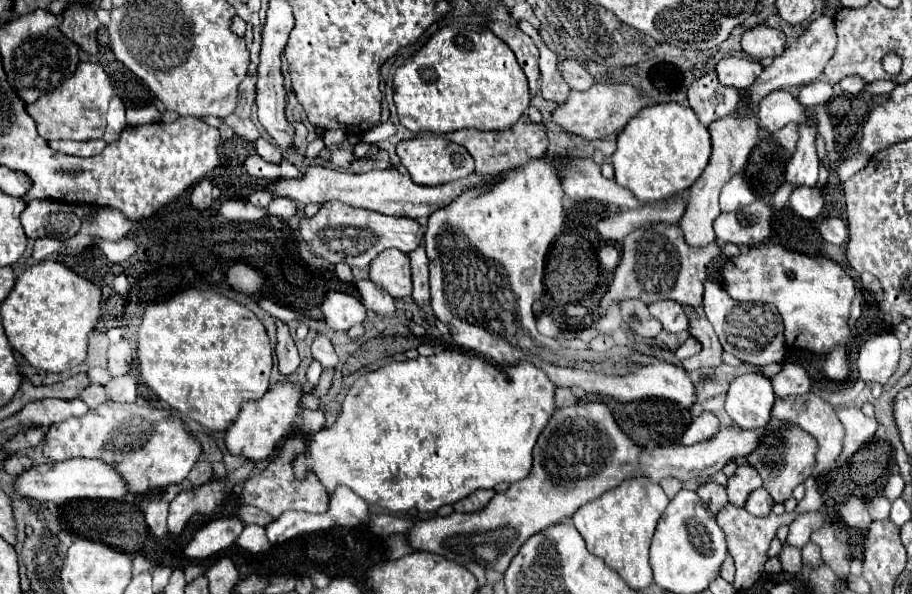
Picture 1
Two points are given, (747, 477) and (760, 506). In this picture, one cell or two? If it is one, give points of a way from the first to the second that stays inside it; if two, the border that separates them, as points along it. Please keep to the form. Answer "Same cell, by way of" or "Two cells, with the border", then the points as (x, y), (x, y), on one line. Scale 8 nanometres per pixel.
Two cells, with the border (744, 508), (744, 505), (748, 500), (748, 495), (751, 495), (756, 489), (763, 487)

